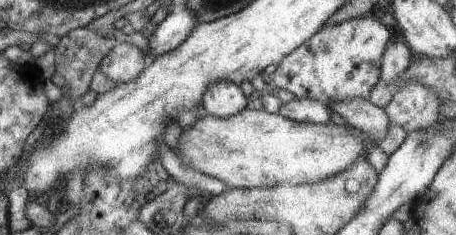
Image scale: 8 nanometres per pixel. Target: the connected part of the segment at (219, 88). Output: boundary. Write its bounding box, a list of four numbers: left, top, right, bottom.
[202,81,248,119]

